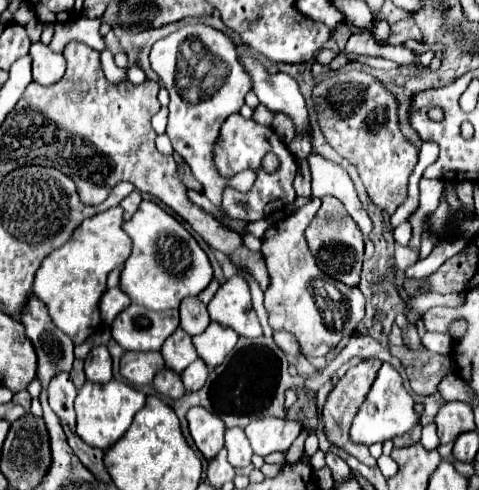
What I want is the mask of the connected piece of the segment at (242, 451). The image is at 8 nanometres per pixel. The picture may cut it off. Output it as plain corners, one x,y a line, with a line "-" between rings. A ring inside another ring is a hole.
228,428
226,430
226,450
228,450
228,462
234,468
246,468
250,464
252,448
250,448
242,428

